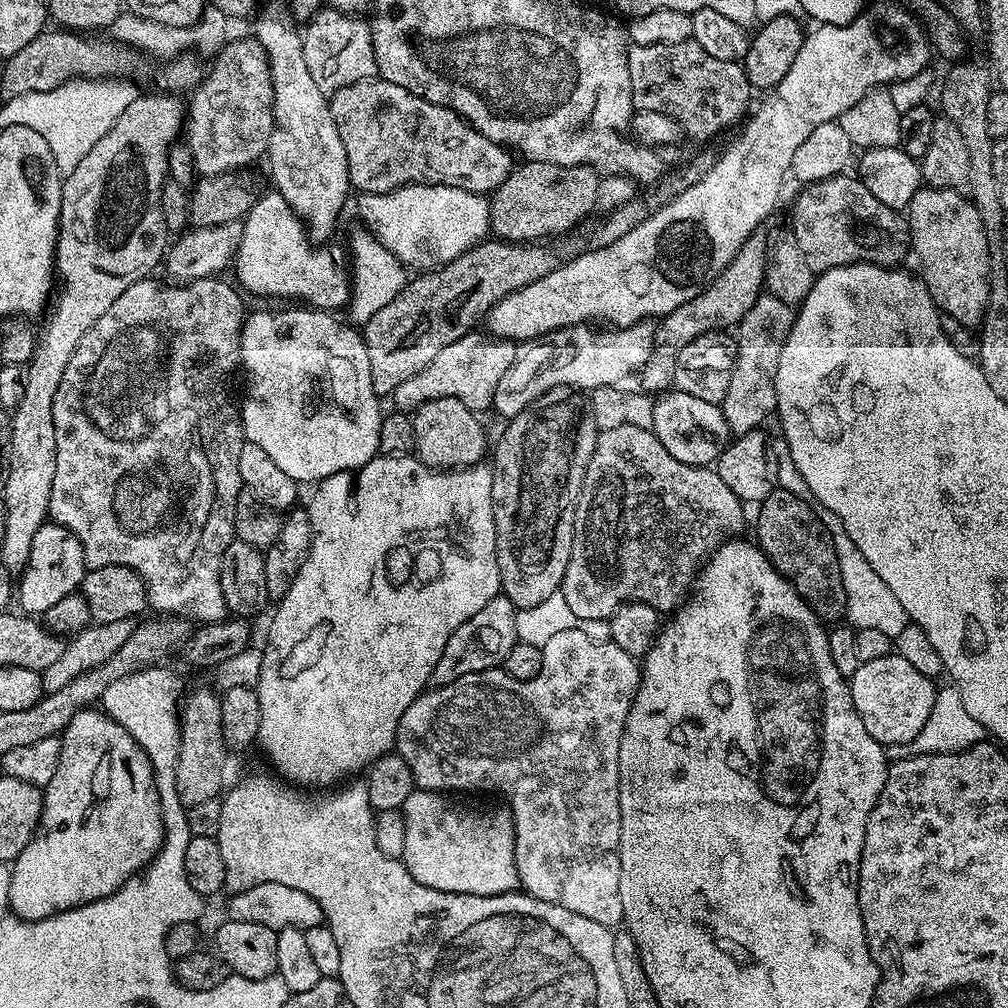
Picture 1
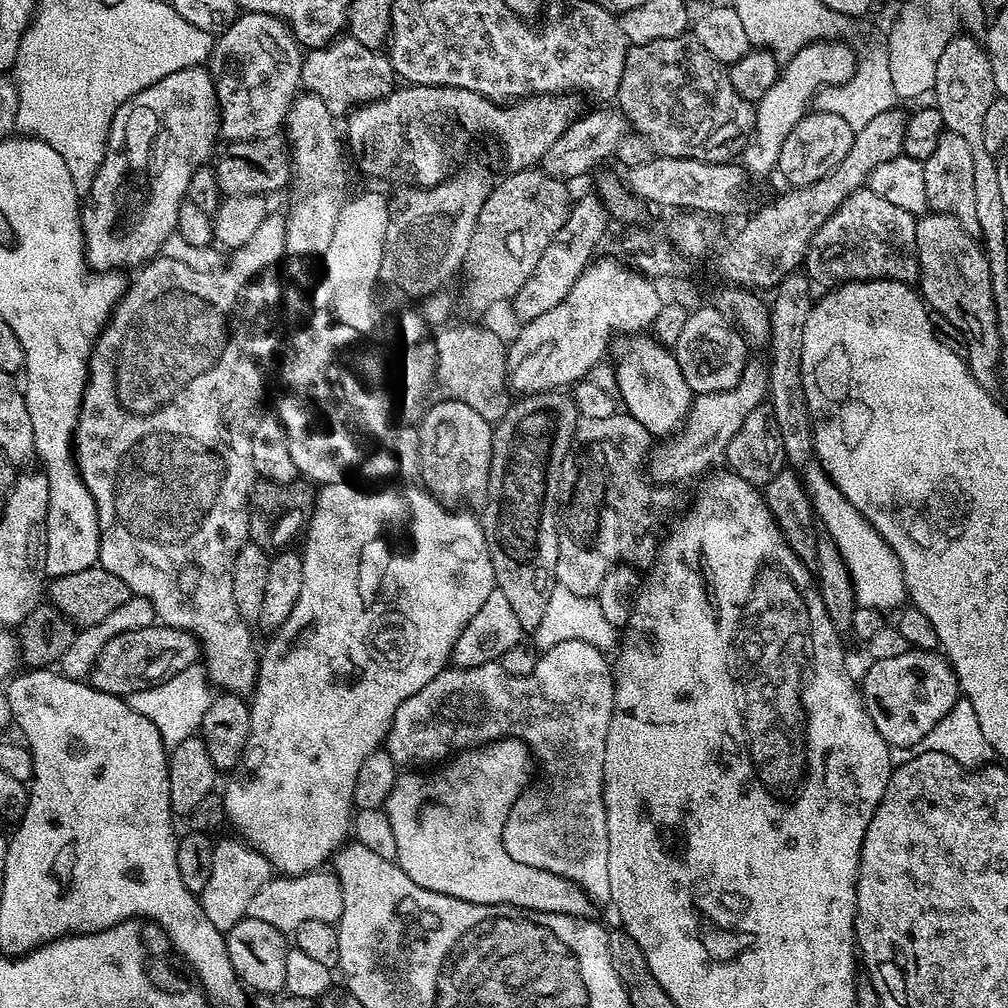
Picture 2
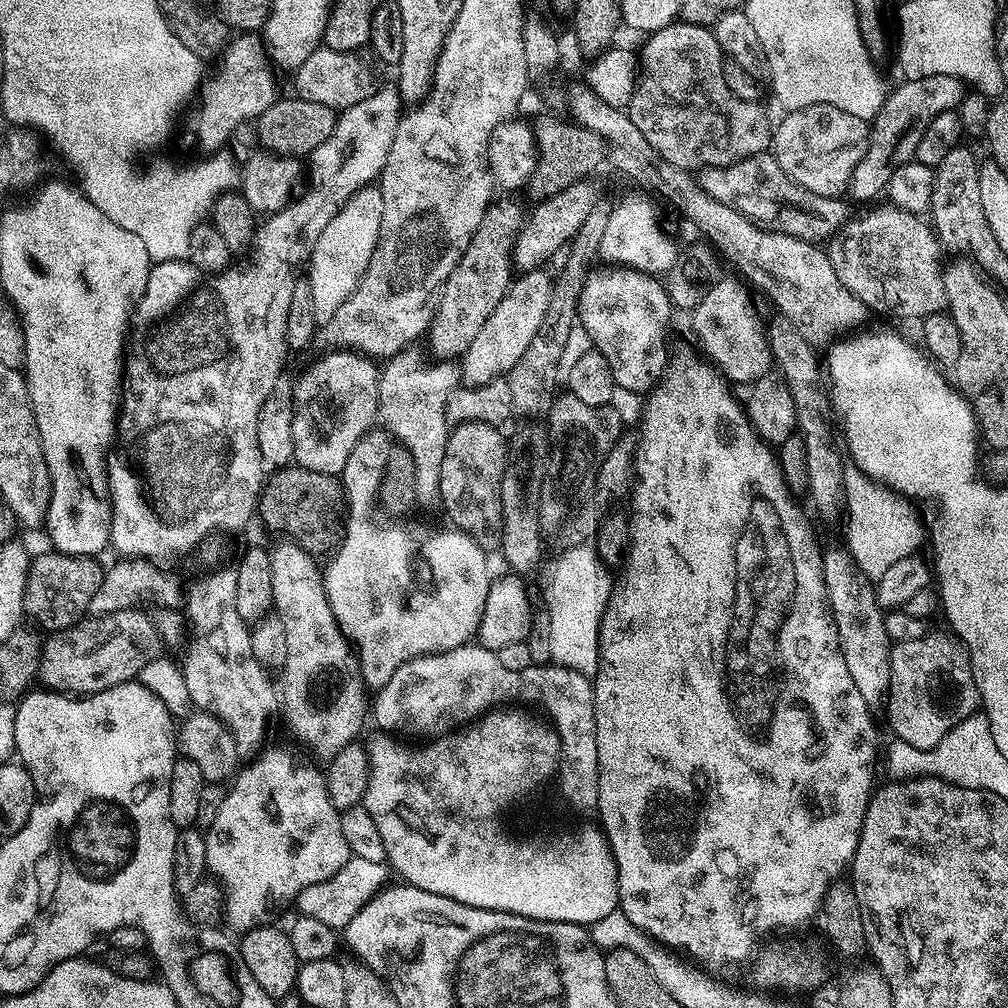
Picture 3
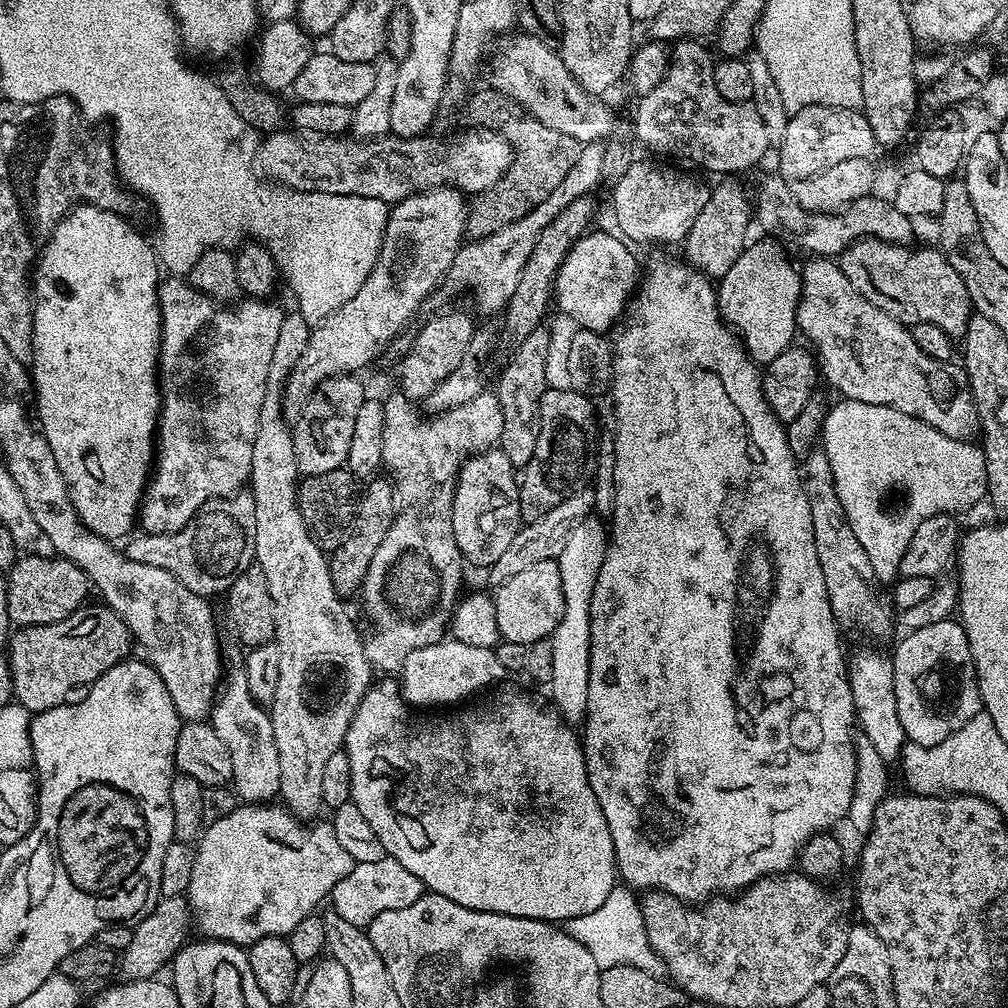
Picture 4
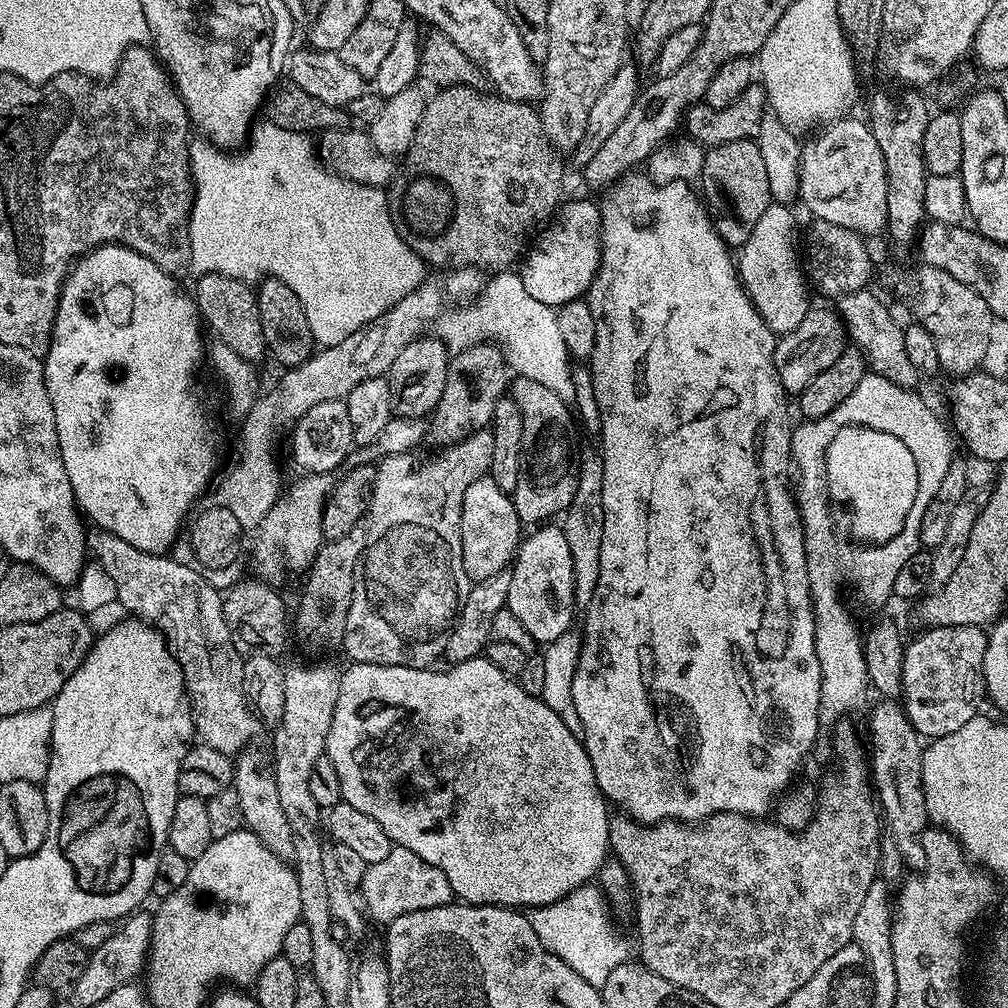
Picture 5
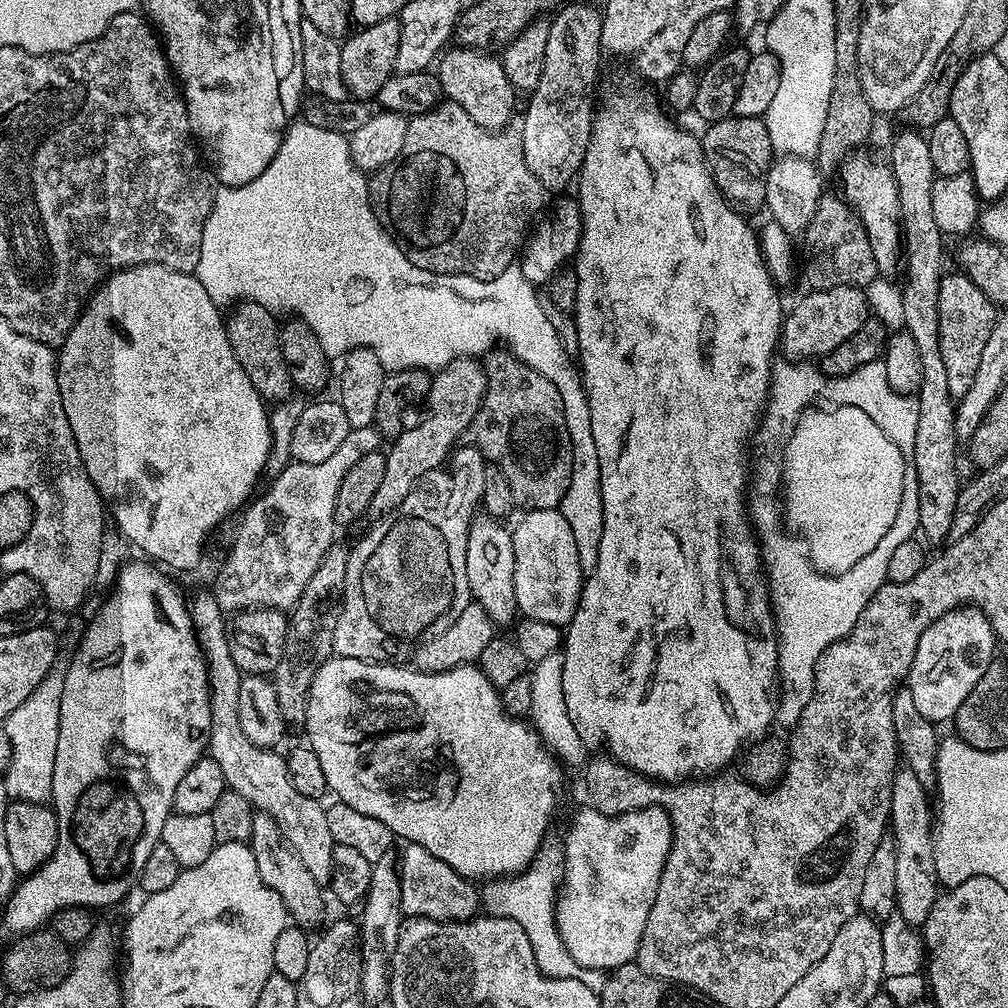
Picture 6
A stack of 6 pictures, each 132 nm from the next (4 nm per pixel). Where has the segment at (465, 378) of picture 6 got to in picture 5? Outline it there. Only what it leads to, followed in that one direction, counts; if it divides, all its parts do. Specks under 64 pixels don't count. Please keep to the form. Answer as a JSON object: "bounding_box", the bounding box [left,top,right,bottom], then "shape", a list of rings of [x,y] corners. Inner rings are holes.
{"bounding_box":[430,343,509,446],"shape":[[[495,343],[475,344],[455,353],[448,362],[441,400],[430,416],[430,436],[441,440],[441,445],[451,446],[472,435],[474,430],[487,429],[492,423],[494,406],[498,406],[498,402],[506,395],[509,384],[508,362]]]}

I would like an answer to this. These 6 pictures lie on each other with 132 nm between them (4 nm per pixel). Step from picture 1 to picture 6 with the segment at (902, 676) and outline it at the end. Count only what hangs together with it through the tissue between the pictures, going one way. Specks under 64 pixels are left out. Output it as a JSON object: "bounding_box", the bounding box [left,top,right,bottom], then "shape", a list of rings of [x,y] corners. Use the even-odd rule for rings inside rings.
{"bounding_box":[906,606,998,722],"shape":[[[965,606],[942,614],[922,634],[914,662],[908,671],[906,687],[914,694],[922,718],[933,722],[951,721],[956,711],[970,698],[970,690],[978,686],[978,678],[994,663],[992,656],[998,649],[996,633],[992,631],[988,615],[981,608]]]}

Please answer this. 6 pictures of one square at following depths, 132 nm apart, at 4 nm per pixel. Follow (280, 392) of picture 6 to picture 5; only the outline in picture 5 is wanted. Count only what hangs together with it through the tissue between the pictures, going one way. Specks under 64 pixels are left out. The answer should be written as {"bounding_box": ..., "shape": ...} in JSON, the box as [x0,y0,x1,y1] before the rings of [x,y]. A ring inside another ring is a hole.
{"bounding_box":[194,272,266,362],"shape":[[[207,272],[195,281],[194,299],[200,319],[216,331],[215,339],[229,348],[238,358],[245,362],[260,360],[266,356],[264,335],[262,334],[262,318],[258,318],[258,306],[253,285],[246,280],[230,278],[221,272]]]}

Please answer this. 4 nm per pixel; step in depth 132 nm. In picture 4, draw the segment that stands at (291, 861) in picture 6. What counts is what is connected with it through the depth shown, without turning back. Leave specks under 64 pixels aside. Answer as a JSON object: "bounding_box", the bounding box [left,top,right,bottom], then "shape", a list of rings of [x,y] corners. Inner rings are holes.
{"bounding_box":[210,666,280,804],"shape":[[[244,666],[230,667],[223,677],[210,715],[212,728],[230,750],[232,783],[237,797],[250,804],[272,802],[280,795],[280,767],[278,746],[274,746],[274,726],[269,709],[251,696],[247,688],[247,670]]]}

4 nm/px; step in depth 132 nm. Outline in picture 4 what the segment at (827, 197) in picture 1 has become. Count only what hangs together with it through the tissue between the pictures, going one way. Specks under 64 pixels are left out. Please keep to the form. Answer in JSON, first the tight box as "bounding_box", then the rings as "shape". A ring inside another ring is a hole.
{"bounding_box":[838,240,974,338],"shape":[[[856,240],[838,257],[840,272],[850,278],[850,286],[874,306],[886,310],[906,325],[934,322],[953,338],[962,338],[972,321],[974,309],[966,286],[950,266],[939,247],[912,248],[885,240]]]}

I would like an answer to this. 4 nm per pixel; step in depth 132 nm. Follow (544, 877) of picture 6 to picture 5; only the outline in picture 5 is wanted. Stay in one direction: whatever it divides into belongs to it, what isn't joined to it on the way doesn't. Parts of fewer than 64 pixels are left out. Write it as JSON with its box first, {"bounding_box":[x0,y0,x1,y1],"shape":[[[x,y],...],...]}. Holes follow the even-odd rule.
{"bounding_box":[527,882,630,989],"shape":[[[589,882],[582,890],[571,892],[558,902],[531,909],[527,918],[530,926],[534,926],[534,934],[538,934],[538,942],[542,942],[550,954],[562,958],[570,970],[586,978],[590,986],[599,989],[615,968],[630,960],[627,942],[608,921],[608,908],[610,904],[603,891],[595,883]]]}

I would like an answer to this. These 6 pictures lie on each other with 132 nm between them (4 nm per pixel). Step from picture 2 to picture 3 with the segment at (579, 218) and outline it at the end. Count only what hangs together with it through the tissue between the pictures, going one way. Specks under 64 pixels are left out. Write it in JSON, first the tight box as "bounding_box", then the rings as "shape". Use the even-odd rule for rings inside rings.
{"bounding_box":[462,270,553,385],"shape":[[[528,270],[513,279],[508,293],[463,354],[462,376],[469,385],[489,384],[491,380],[503,377],[516,365],[518,358],[530,350],[530,342],[534,342],[534,334],[538,334],[546,312],[550,310],[553,283],[553,277],[548,277],[544,270]]]}

